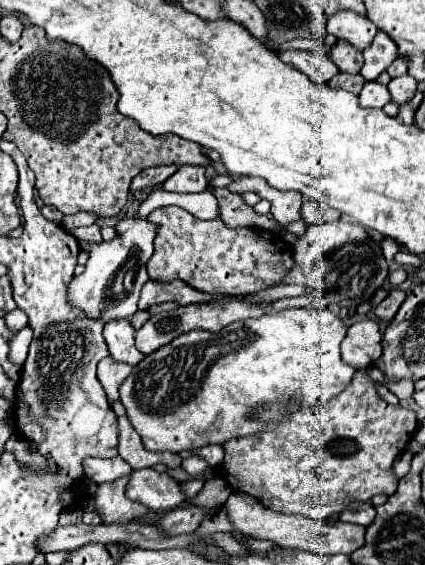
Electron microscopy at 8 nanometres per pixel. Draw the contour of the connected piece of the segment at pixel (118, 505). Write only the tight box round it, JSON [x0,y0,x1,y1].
[94,475,148,523]

